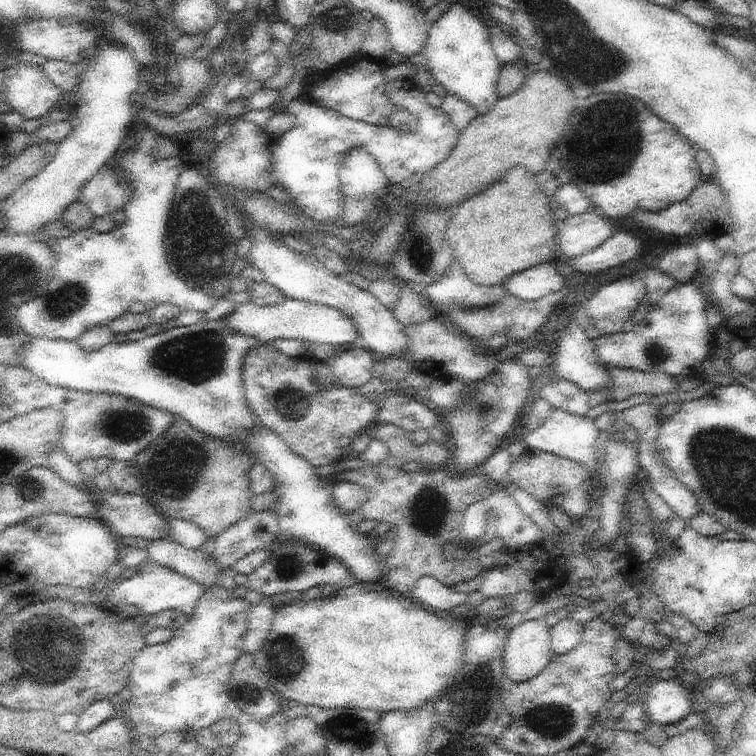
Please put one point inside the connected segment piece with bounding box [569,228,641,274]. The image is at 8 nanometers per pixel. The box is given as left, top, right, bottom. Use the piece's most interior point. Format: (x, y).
(621, 247)

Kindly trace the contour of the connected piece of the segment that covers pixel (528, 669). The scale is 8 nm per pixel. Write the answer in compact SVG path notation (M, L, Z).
M545 619L525 621L508 634L503 652L505 676L516 684L537 677L554 655Z

